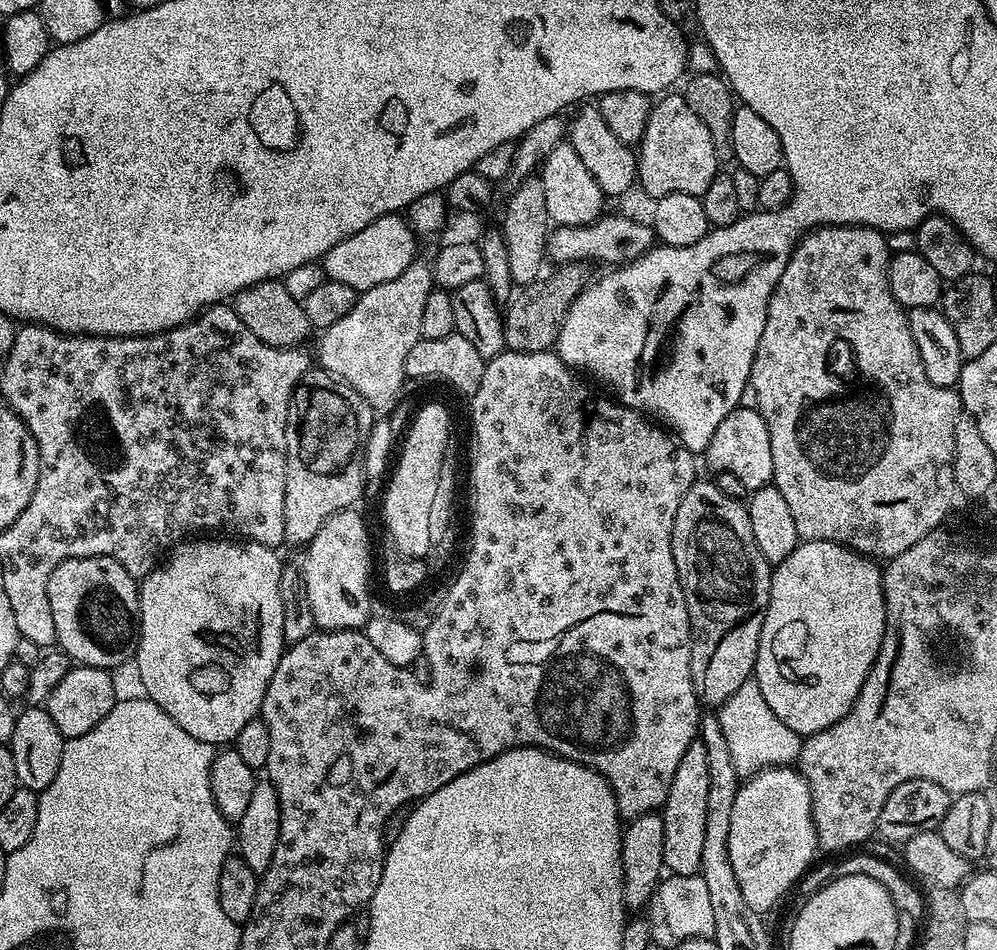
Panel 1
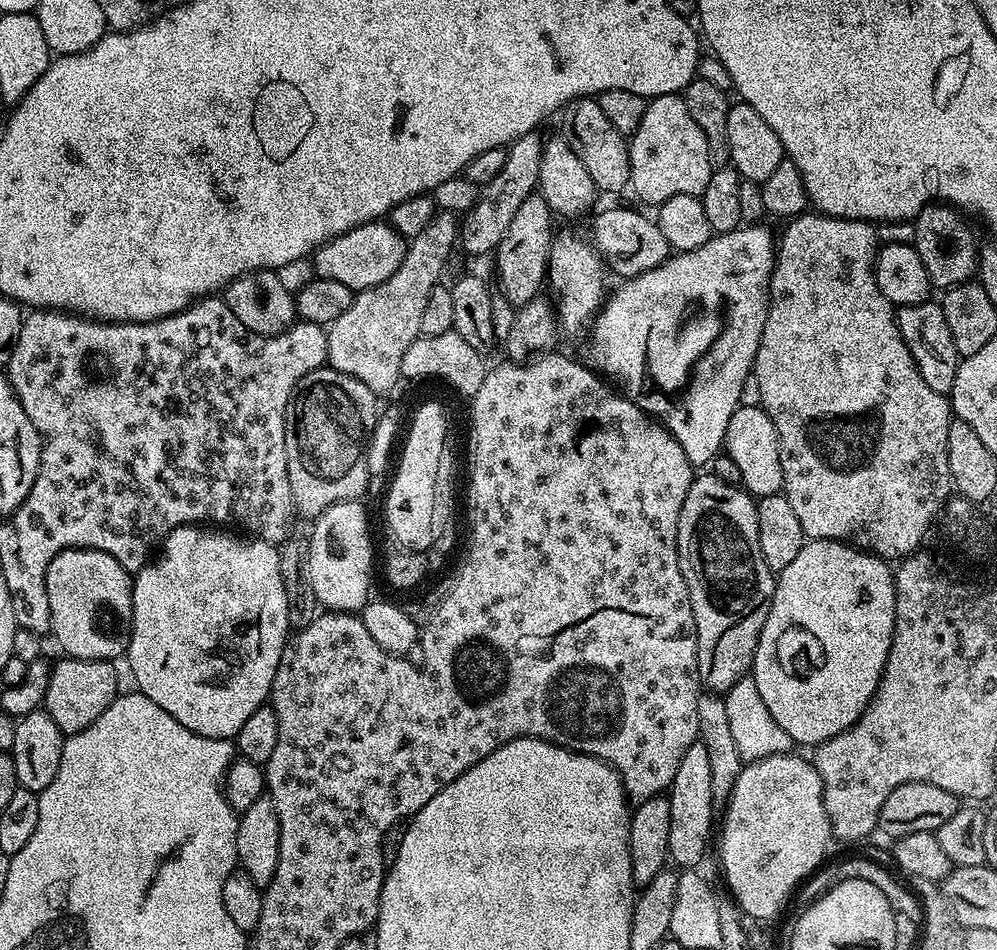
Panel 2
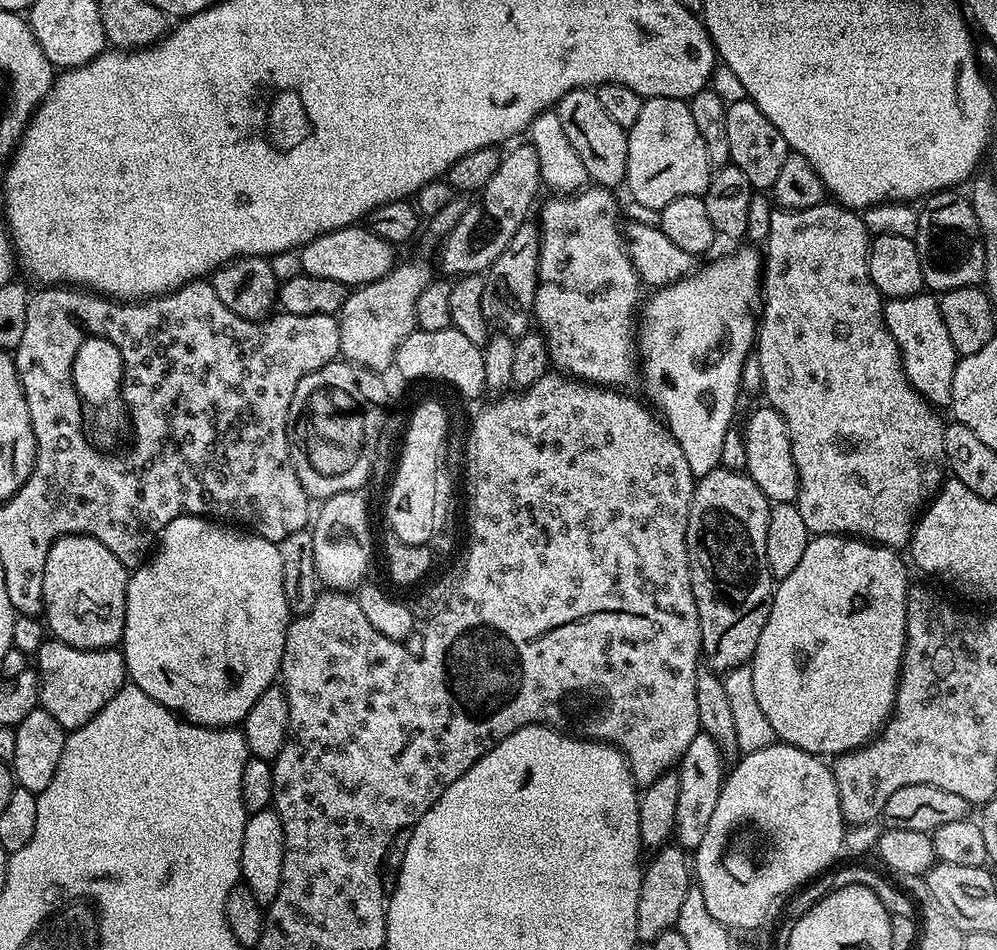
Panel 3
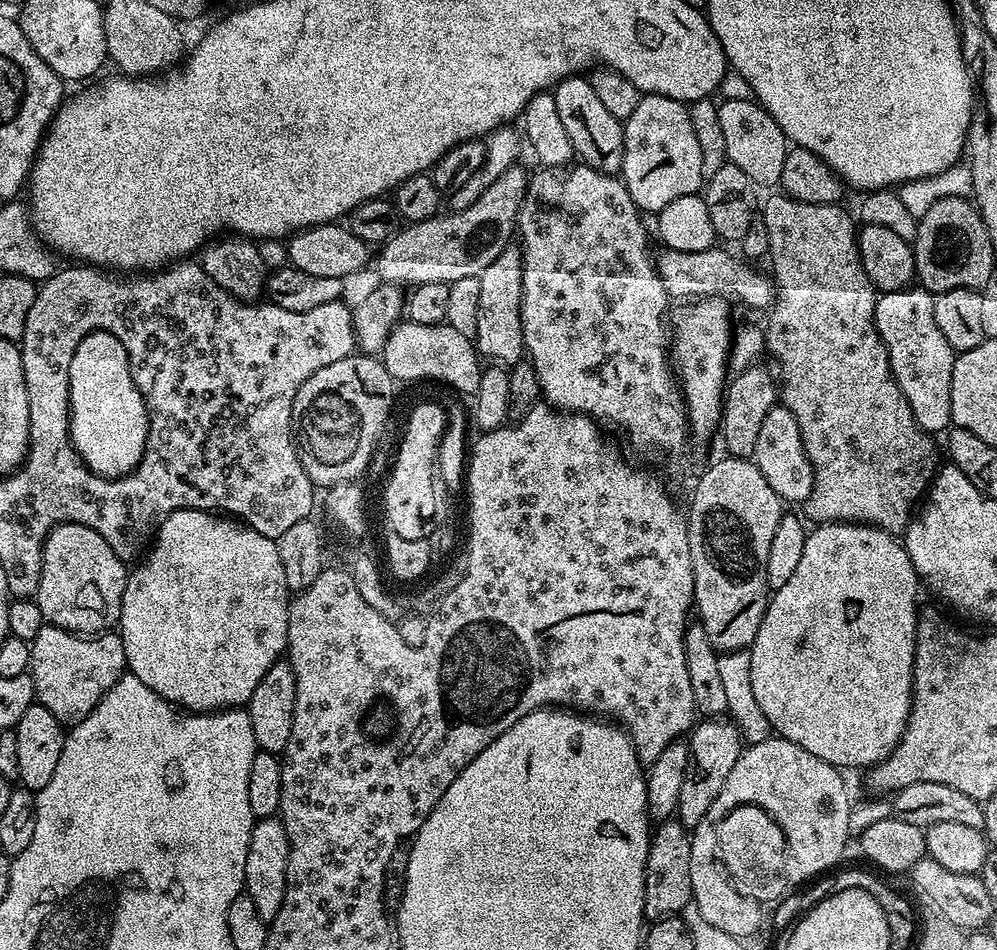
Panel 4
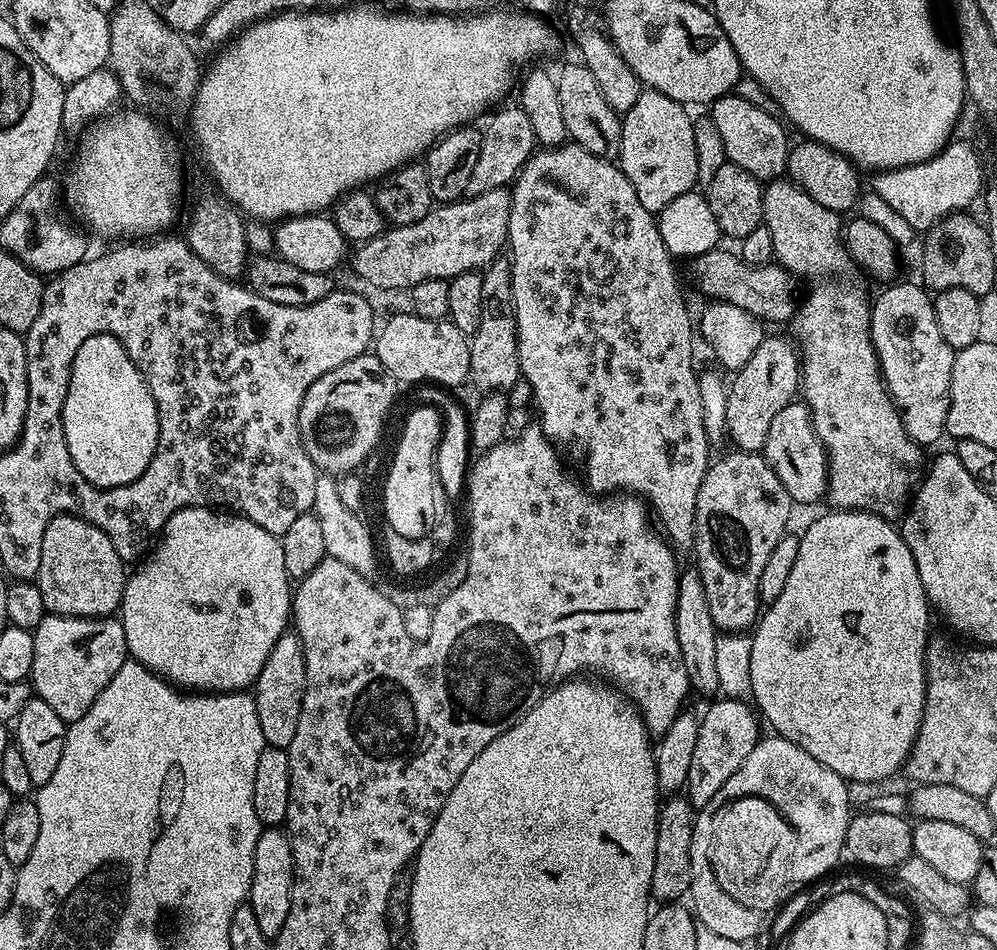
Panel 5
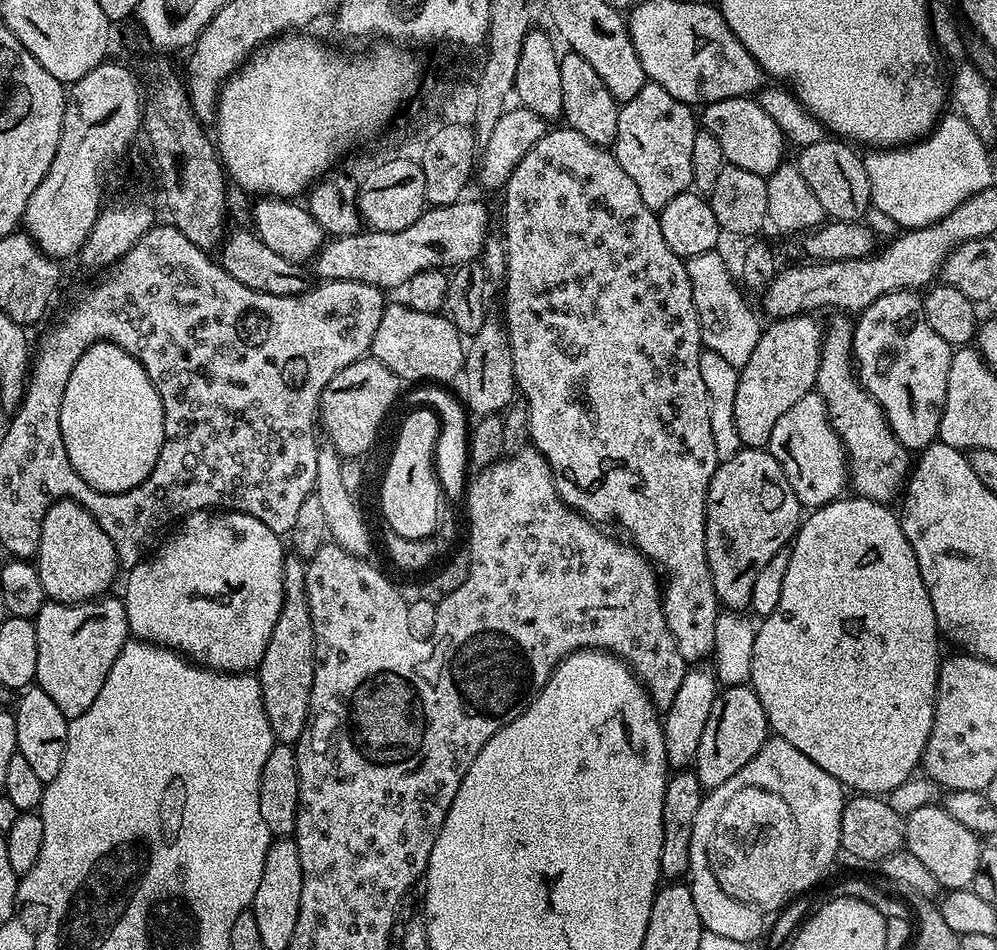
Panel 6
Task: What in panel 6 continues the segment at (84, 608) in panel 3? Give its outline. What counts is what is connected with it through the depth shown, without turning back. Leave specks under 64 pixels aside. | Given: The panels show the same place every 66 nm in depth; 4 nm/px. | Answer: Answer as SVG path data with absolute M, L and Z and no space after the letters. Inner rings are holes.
M59 500L50 506L50 510L46 510L46 518L42 518L42 534L34 563L42 578L45 597L58 604L80 604L84 600L94 600L105 595L111 589L108 587L116 580L116 572L118 573L114 542L106 538L106 530L98 526L96 519L73 500Z

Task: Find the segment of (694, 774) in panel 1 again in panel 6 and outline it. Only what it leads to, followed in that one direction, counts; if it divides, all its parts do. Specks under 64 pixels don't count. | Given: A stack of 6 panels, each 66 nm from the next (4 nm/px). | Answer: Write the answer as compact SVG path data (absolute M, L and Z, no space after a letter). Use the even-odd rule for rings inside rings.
M729 684L721 687L716 694L714 706L710 706L710 719L706 722L706 730L702 730L702 742L698 742L698 754L694 761L694 771L698 782L706 790L722 786L770 738L770 729L766 710L762 710L762 702L758 702L758 694L748 684Z

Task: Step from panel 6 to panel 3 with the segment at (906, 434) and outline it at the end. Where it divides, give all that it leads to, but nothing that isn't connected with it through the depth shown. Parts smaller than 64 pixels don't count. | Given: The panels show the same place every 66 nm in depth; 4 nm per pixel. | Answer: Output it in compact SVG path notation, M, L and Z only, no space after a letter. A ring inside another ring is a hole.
M932 294L885 299L884 321L898 346L900 360L904 363L904 373L912 384L912 389L933 406L951 405L958 357L954 342L950 342L946 322L942 322L939 299Z

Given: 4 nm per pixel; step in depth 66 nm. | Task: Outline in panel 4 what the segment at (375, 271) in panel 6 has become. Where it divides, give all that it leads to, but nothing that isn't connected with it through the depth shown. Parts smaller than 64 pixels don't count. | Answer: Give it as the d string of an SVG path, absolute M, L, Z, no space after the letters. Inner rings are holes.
M513 166L506 170L505 173L502 174L500 178L481 197L478 198L476 202L472 206L466 208L466 210L462 210L461 212L453 212L451 214L440 214L434 215L429 220L417 220L415 222L409 223L408 228L404 228L401 230L393 231L392 235L388 237L387 240L384 241L383 244L379 245L377 254L374 256L374 264L376 260L376 272L381 277L379 278L385 284L394 284L397 286L405 286L404 284L408 284L407 286L415 286L418 284L429 284L430 282L442 282L443 284L449 285L454 282L458 282L458 278L470 278L471 276L479 276L482 270L486 270L486 266L490 266L490 262L494 262L494 258L498 258L498 254L502 254L502 250L504 248L509 247L513 243L514 233L517 231L516 219L518 218L518 214L520 213L520 207L522 206L522 198L526 194L526 186L528 185L528 177L529 173L527 171L523 172L520 169L520 166Z

